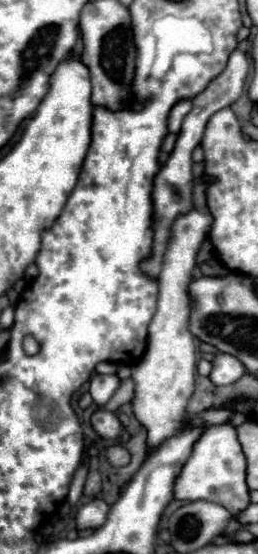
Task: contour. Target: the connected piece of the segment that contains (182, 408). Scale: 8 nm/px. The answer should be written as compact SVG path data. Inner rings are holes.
M202 179L194 183L192 189L192 207L188 213L178 215L170 225L170 241L164 253L162 271L160 271L160 293L156 315L148 327L148 347L144 357L132 367L132 379L136 383L136 397L132 401L136 419L148 429L148 447L156 449L162 441L172 437L178 431L178 425L188 419L194 425L220 425L234 417L236 411L222 407L218 411L206 411L200 415L188 415L186 405L192 395L192 383L196 373L196 347L194 335L188 329L190 323L190 295L188 285L192 283L192 271L196 267L198 251L212 229L212 213L206 203L208 183Z

